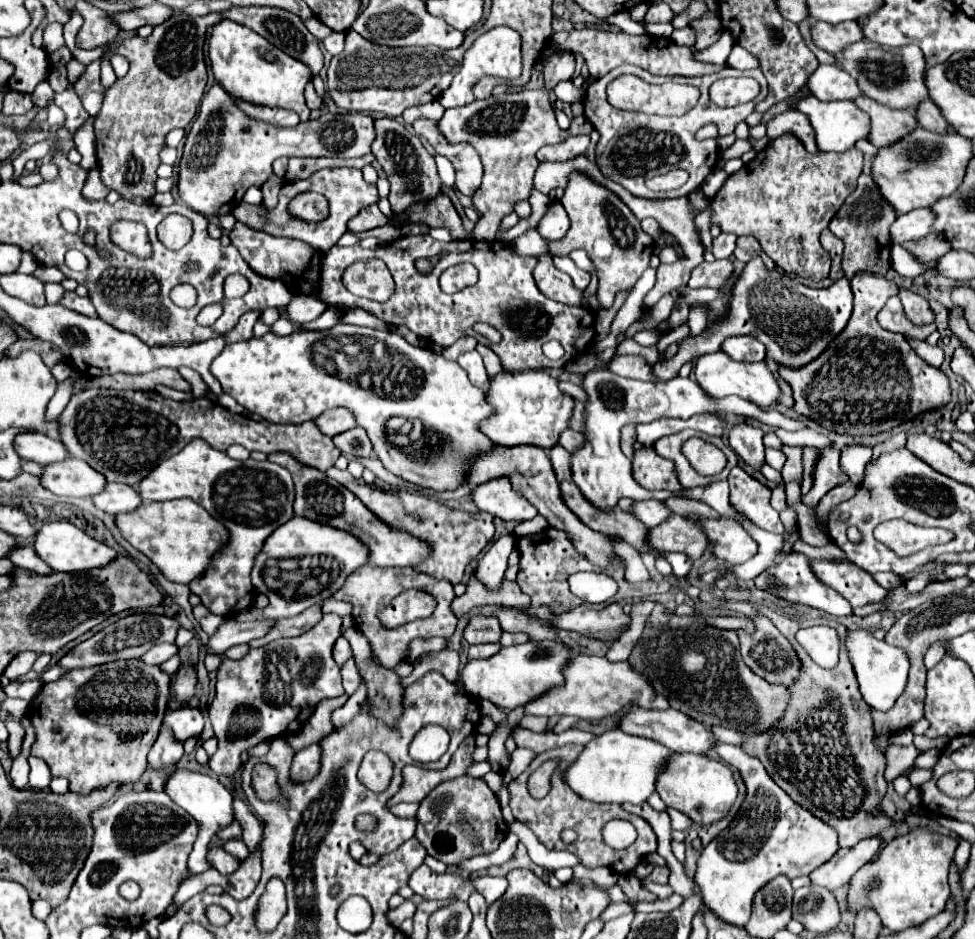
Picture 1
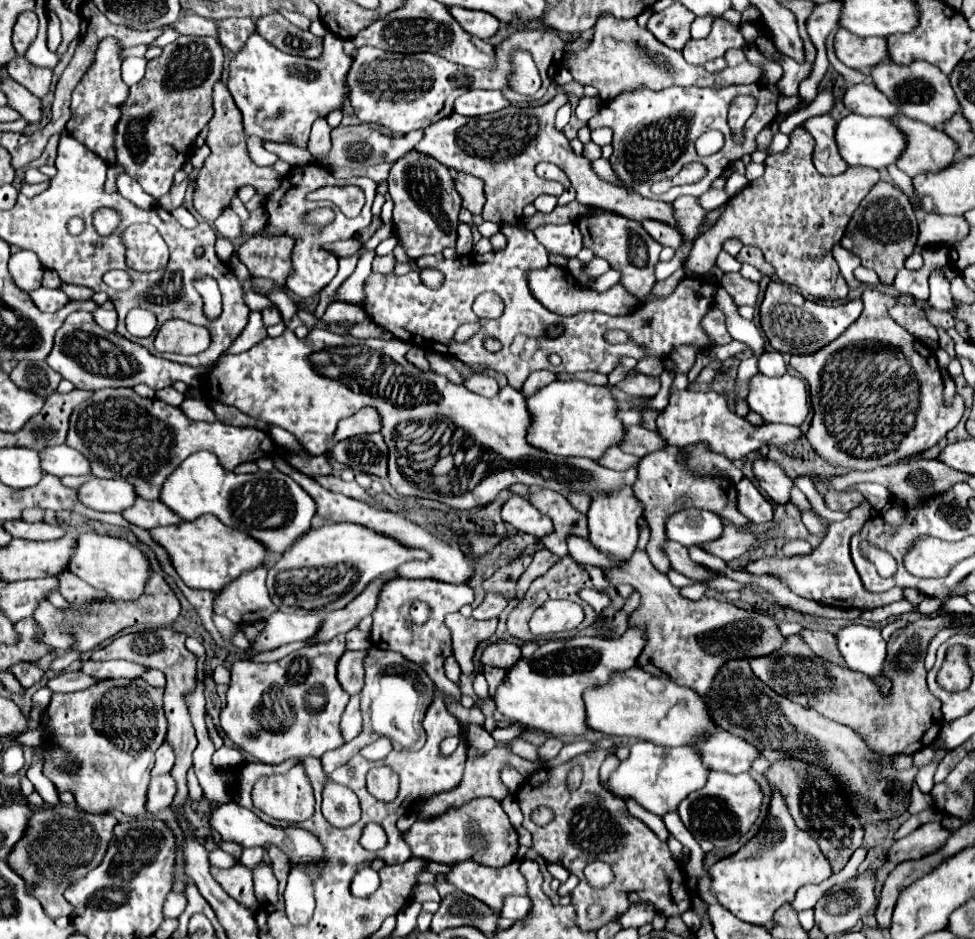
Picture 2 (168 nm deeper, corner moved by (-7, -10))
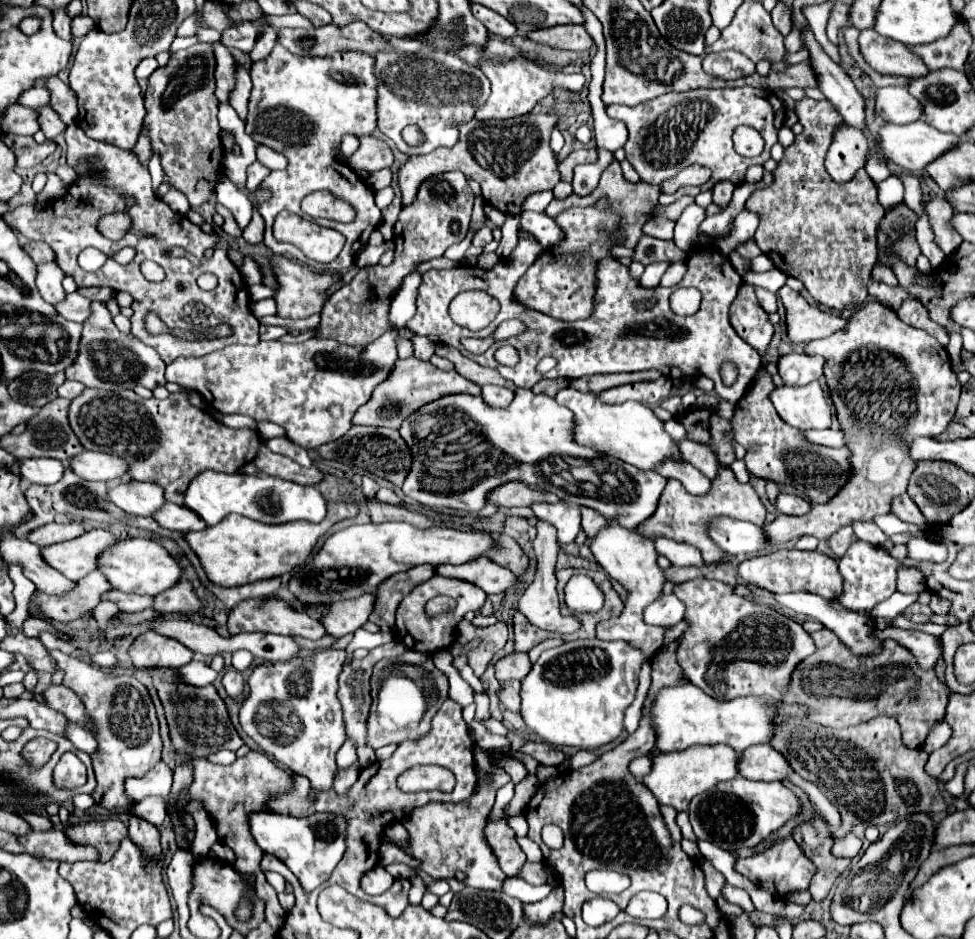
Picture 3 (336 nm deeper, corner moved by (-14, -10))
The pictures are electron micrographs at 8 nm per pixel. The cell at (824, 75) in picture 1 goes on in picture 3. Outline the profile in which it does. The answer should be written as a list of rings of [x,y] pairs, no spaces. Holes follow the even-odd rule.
[[[886,86],[876,92],[876,114],[890,124],[908,124],[922,116],[922,104],[902,86]]]

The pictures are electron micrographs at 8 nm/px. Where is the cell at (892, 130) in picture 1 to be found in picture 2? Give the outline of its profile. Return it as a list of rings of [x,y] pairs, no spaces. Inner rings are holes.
[[[897,116],[893,120],[903,132],[907,132],[907,152],[897,160],[899,170],[907,176],[915,178],[919,174],[939,172],[955,162],[959,146],[943,130],[907,116]]]

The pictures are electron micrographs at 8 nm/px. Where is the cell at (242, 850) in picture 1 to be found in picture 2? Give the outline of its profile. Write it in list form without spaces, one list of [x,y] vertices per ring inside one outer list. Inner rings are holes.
[[[215,848],[209,852],[209,864],[217,868],[231,868],[231,864],[237,864],[237,862],[233,862],[231,856],[227,856],[221,848]]]

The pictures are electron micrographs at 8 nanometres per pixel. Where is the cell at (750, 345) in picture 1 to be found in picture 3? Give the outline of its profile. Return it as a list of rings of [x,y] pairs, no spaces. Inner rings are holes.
[[[786,354],[778,358],[778,374],[788,386],[804,386],[822,376],[824,360],[822,356],[806,354]]]

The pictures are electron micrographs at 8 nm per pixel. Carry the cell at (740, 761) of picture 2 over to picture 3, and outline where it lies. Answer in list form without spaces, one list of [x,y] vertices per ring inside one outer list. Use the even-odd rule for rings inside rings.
[[[754,744],[754,746],[746,748],[744,752],[740,752],[740,756],[742,756],[742,764],[738,766],[738,774],[748,780],[784,780],[790,772],[784,756],[780,752],[776,752],[770,744]]]

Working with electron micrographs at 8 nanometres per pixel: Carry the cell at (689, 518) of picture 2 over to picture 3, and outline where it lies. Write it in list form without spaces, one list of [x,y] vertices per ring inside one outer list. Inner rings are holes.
[[[728,516],[710,520],[710,524],[706,524],[706,530],[714,544],[730,554],[752,554],[766,546],[762,528],[750,522],[730,520]]]

